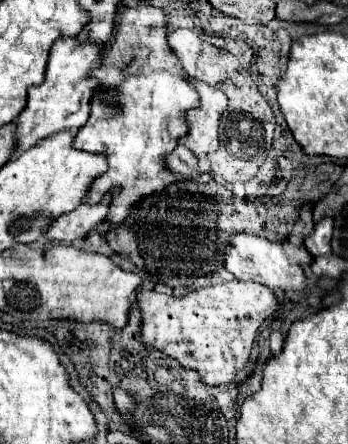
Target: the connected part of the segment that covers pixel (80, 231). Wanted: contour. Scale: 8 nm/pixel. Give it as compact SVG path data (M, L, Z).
M119 187L109 189L103 199L99 203L83 203L79 205L79 209L73 209L71 213L65 213L63 217L59 217L59 221L53 221L51 229L47 231L51 241L59 241L59 243L69 243L73 239L85 237L87 231L91 231L99 221L105 219L109 205L113 201L113 197L119 193Z

